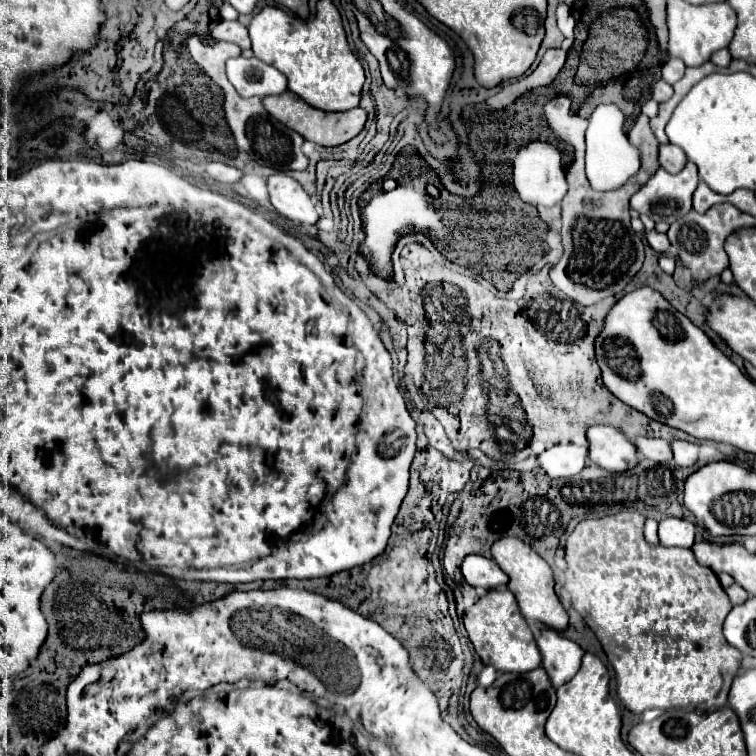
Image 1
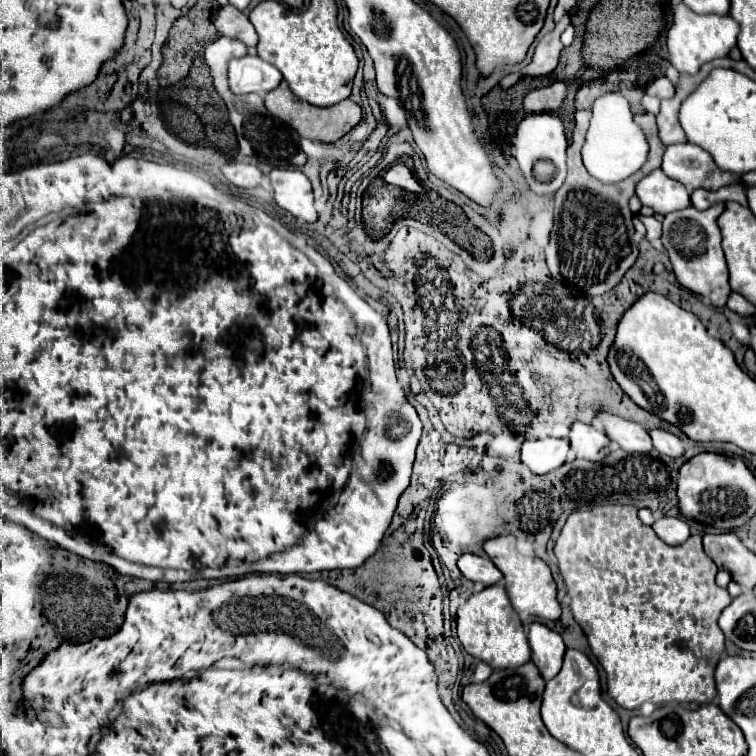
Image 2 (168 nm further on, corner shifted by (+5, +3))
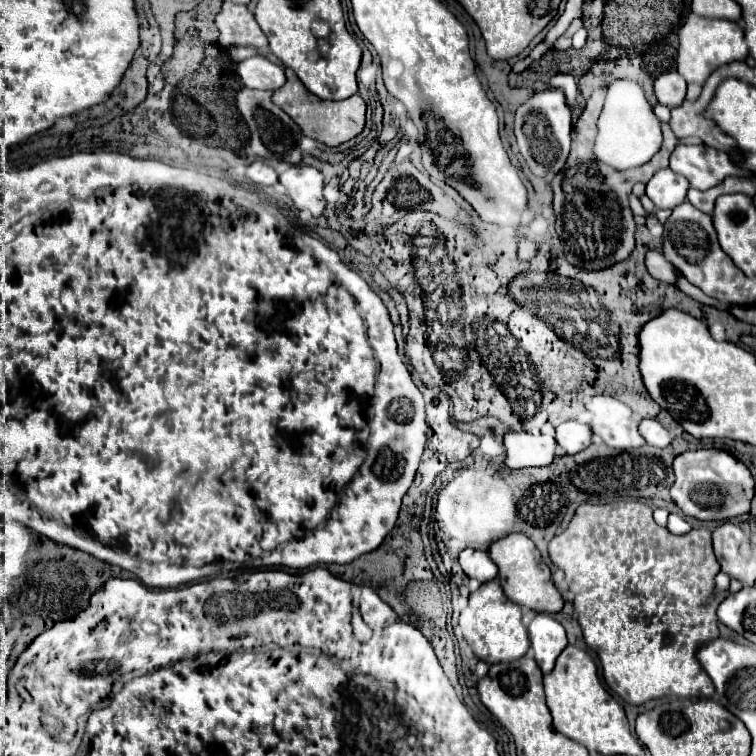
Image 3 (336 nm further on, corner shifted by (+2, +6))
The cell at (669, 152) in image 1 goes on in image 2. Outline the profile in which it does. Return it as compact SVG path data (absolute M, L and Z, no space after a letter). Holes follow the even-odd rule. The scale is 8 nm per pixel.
M690 143L668 145L664 151L662 169L672 179L682 181L682 185L686 185L688 191L694 191L698 187L720 189L724 185L740 181L738 177L716 169L712 157L698 145Z

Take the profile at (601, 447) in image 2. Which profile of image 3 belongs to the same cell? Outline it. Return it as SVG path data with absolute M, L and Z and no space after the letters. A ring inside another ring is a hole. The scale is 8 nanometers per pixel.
M569 420L569 422L559 424L555 430L557 430L555 440L557 440L559 448L565 450L565 454L577 454L591 444L591 434L593 432L587 424Z

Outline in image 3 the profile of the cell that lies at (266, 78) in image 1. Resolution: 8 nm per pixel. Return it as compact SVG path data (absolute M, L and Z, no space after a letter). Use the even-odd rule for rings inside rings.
M251 56L239 62L237 68L243 86L259 88L259 90L277 90L285 84L285 72L279 64L271 62L263 56Z

